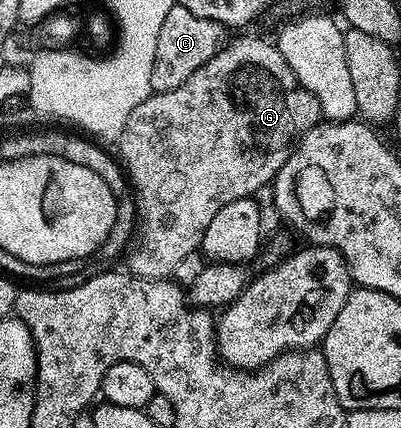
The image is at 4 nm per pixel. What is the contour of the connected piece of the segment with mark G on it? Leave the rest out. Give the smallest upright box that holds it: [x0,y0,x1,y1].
[116,35,323,279]

